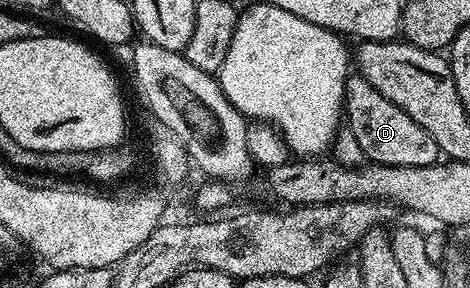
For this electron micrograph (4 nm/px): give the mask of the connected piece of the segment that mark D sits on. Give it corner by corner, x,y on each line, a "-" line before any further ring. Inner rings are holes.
355,73
345,84
345,123
351,126
349,135
356,139
358,150
368,155
372,164
385,166
429,166
440,158
437,141
409,117
393,101
369,86
362,75

